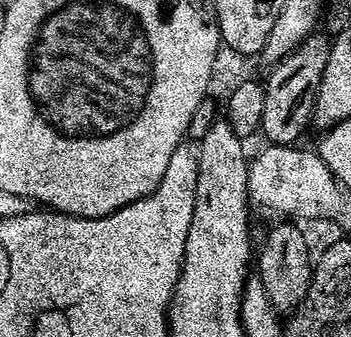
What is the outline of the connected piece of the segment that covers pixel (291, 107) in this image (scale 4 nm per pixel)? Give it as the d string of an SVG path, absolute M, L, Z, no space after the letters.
M314 31L312 35L309 36L309 38L304 41L303 43L299 43L299 47L295 47L295 51L291 51L282 61L276 62L272 66L273 69L269 73L269 78L264 78L263 84L265 87L265 102L263 103L263 119L261 120L261 127L259 130L260 136L265 136L264 139L268 144L271 145L291 145L296 146L298 144L297 141L300 139L301 136L305 133L305 128L310 128L312 119L313 119L313 108L317 105L317 92L319 91L319 83L323 83L323 69L327 67L327 57L329 55L329 46L331 44L330 38L327 36L320 37L320 32Z

